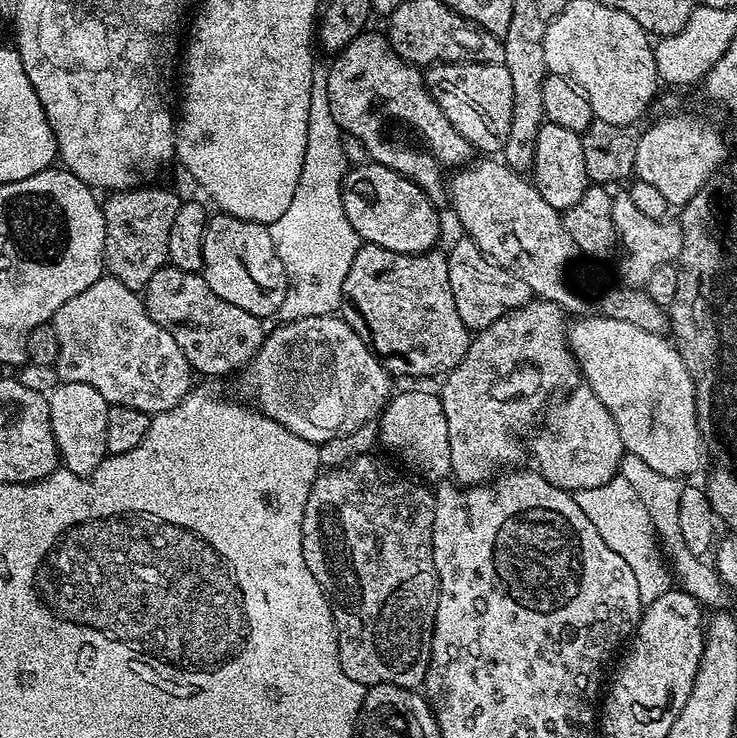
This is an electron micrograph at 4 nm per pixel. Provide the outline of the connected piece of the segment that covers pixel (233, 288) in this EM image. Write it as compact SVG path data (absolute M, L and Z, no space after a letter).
M216 214L206 226L202 242L204 281L230 306L246 310L261 318L275 317L279 313L288 289L288 275L278 258L272 233L265 225L239 220L227 214Z

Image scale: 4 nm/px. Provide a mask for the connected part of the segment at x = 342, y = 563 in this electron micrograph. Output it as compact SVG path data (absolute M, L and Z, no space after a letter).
M365 454L356 460L349 461L340 468L329 468L321 471L310 490L310 498L306 502L306 510L302 518L302 558L306 558L306 566L310 566L310 574L322 586L328 604L332 608L332 617L336 627L336 641L338 642L338 658L342 670L354 682L365 686L373 684L393 684L403 688L419 689L426 678L426 670L430 662L430 646L432 645L432 631L434 618L438 610L440 597L440 583L434 566L432 553L432 531L434 530L434 510L436 498L433 489L423 488L412 480L407 480L400 472L395 472L388 464L375 460L375 455Z

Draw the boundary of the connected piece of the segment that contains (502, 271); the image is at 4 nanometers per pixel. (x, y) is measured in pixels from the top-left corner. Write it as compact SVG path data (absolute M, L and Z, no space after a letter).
M460 238L452 249L447 249L446 255L450 270L450 290L454 294L454 306L458 306L458 318L462 318L462 322L468 329L479 330L490 326L498 322L498 318L502 318L507 312L511 312L514 308L521 308L523 304L533 299L530 286L526 286L522 278L514 278L514 274L510 274L505 268L489 260L473 240Z

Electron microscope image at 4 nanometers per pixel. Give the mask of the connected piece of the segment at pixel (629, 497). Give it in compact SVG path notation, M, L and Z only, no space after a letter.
M617 474L613 480L602 486L587 488L575 493L578 506L582 506L582 514L594 522L594 530L602 534L606 546L619 554L634 570L634 579L638 582L638 598L641 605L647 606L654 598L662 598L662 594L670 591L670 572L660 551L655 532L652 531L652 519L646 514L646 506L642 506L642 498L634 494L634 486Z

